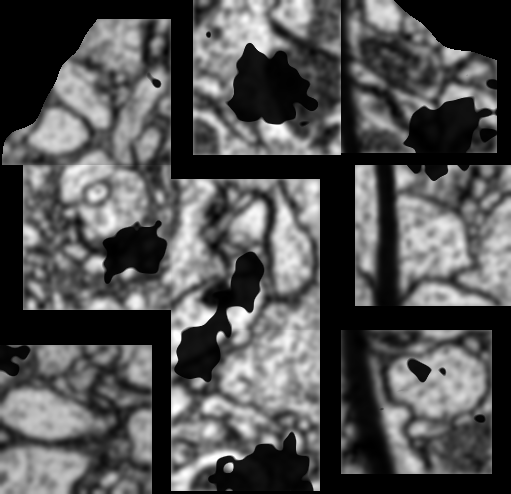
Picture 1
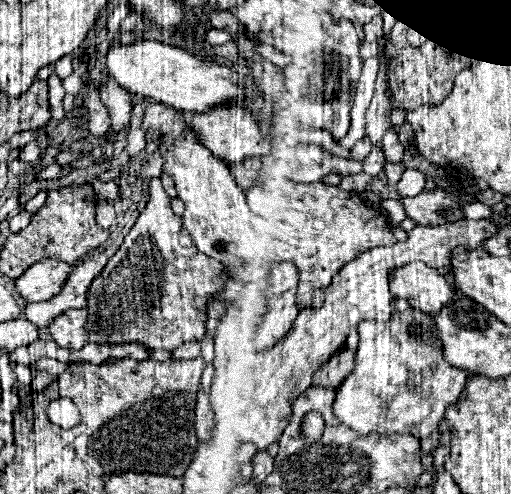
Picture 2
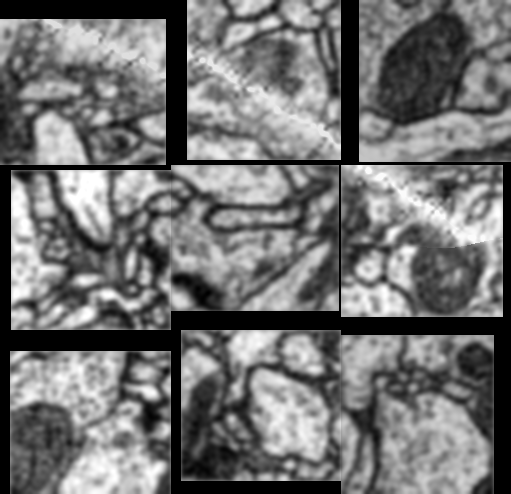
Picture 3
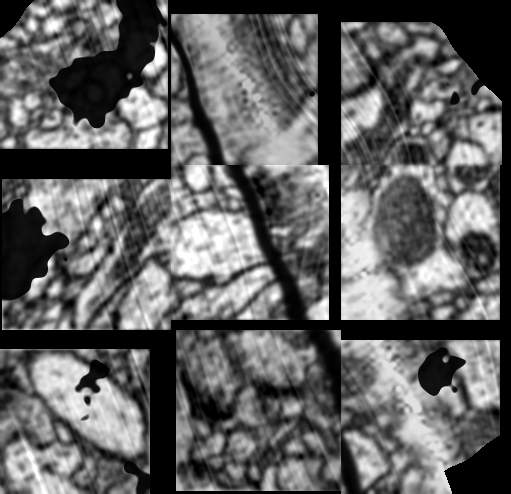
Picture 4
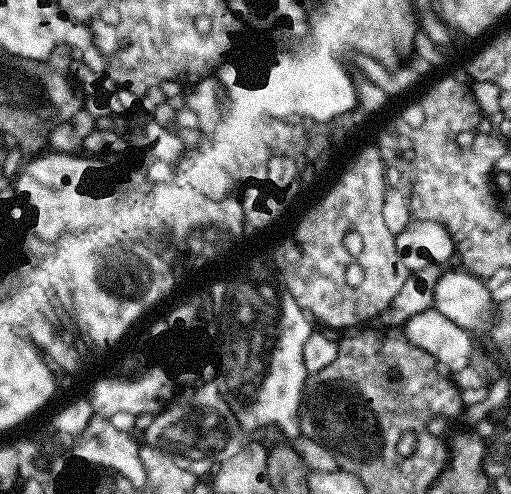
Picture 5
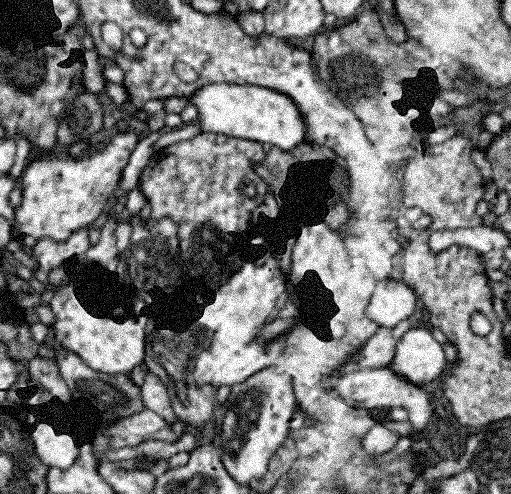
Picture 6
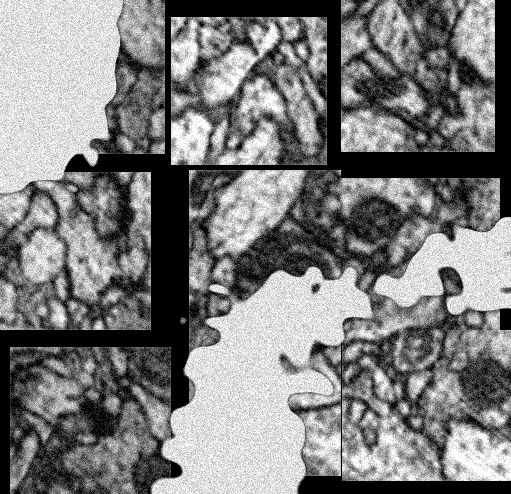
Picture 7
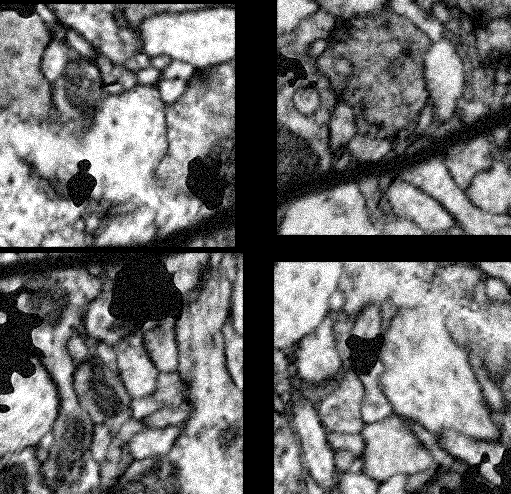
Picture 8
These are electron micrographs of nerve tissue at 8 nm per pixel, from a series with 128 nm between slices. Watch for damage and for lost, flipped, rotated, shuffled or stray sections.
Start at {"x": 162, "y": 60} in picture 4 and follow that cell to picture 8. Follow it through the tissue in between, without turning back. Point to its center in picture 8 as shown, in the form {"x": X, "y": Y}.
{"x": 493, "y": 191}

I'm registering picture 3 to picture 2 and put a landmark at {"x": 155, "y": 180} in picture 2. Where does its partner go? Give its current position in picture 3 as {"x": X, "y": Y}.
{"x": 151, "y": 123}

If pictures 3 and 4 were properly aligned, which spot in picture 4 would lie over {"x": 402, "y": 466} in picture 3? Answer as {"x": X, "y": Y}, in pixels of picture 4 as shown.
{"x": 480, "y": 376}

